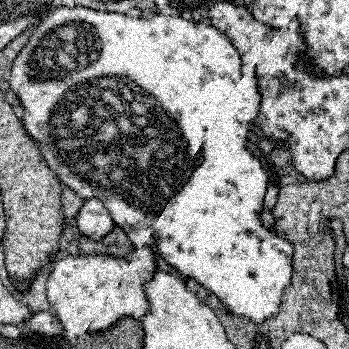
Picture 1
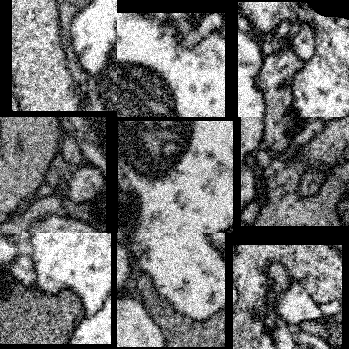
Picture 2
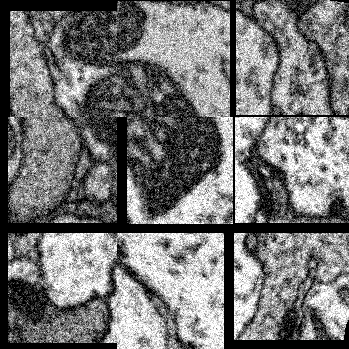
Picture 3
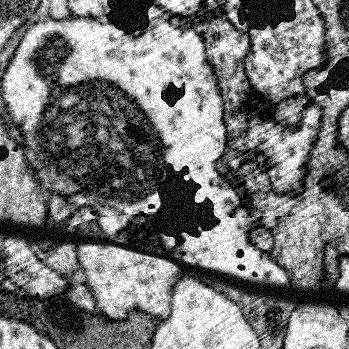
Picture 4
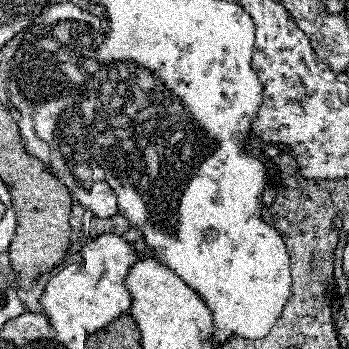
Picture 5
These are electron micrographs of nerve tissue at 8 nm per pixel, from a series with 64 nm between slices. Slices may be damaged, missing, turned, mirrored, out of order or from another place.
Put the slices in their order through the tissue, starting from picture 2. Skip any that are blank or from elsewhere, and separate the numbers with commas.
2, 4, 1, 3, 5

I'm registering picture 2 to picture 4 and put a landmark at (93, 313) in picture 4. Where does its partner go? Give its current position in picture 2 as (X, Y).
(26, 285)

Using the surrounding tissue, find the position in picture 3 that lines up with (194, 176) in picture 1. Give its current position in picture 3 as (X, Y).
(197, 178)

